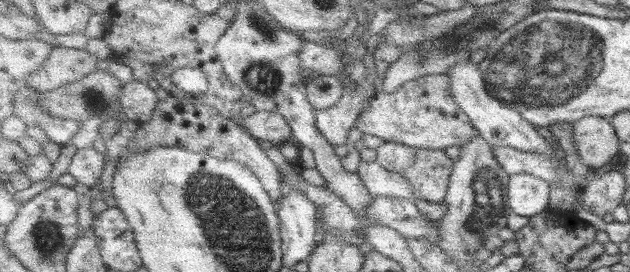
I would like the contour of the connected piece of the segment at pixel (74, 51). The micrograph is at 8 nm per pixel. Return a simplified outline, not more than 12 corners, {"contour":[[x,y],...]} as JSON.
{"contour":[[53,47],[27,86],[52,91],[102,69],[89,49]]}

